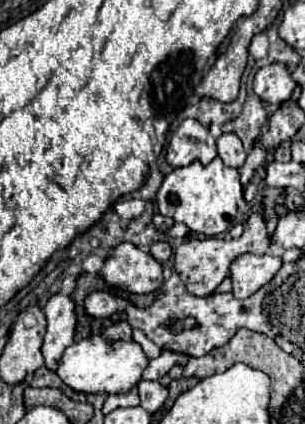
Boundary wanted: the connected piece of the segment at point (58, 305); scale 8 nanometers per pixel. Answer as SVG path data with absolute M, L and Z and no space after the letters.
M56 294L44 306L44 314L48 320L48 332L44 336L42 346L44 366L48 370L56 370L62 352L74 342L74 328L76 328L74 302L70 300L70 296Z

